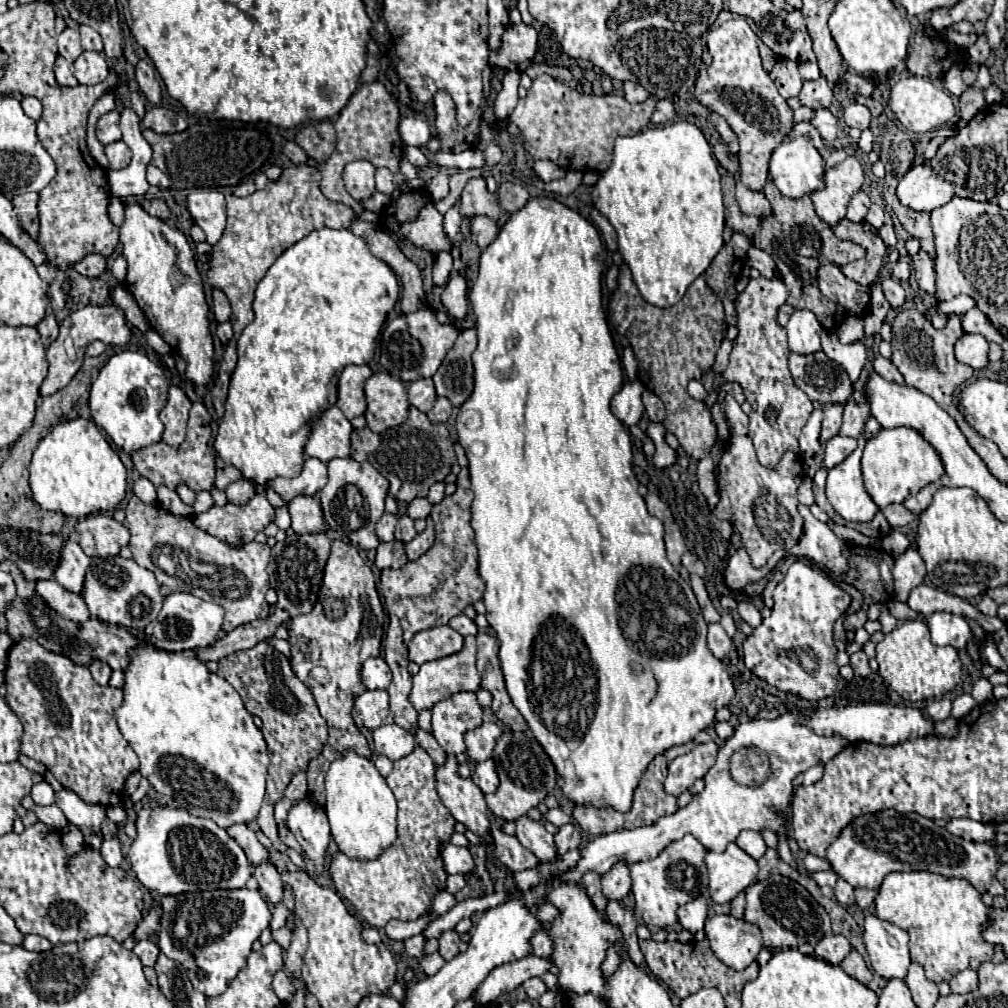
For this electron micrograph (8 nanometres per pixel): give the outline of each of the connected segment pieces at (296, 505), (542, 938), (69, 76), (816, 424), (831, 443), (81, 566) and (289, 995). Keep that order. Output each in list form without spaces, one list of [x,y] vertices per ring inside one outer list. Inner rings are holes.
[[[298,496],[288,504],[292,516],[292,530],[298,534],[324,532],[324,518],[320,502],[312,496]]]
[[[540,930],[532,940],[532,954],[534,956],[550,956],[552,950],[554,950],[554,942],[552,942],[552,936],[546,932],[546,930]]]
[[[62,56],[56,58],[54,64],[54,72],[56,72],[56,80],[60,86],[76,86],[78,80],[74,78],[74,68],[70,62],[66,62]]]
[[[816,408],[806,426],[802,428],[802,434],[800,434],[800,458],[810,458],[814,456],[818,450],[820,450],[820,424],[822,424],[822,416],[824,416],[824,410],[822,408]]]
[[[840,434],[834,436],[832,440],[828,440],[824,444],[824,466],[834,468],[848,454],[852,454],[854,448],[856,448],[856,438],[848,438],[848,436],[840,436]]]
[[[70,538],[62,550],[62,560],[54,574],[54,580],[68,592],[82,594],[84,576],[86,576],[88,566],[90,566],[90,558],[82,552],[76,538]]]
[[[282,970],[274,974],[272,986],[274,986],[276,996],[278,996],[282,1002],[290,1002],[290,1000],[294,998],[294,994],[296,994],[296,988],[294,988],[292,980],[290,980],[290,978],[286,976],[286,972],[282,972]]]

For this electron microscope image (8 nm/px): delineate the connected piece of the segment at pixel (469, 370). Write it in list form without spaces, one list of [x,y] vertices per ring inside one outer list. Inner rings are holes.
[[[476,328],[462,330],[454,348],[442,360],[438,372],[434,374],[434,384],[438,396],[446,396],[452,406],[462,406],[474,388],[474,368],[472,352],[476,348]]]

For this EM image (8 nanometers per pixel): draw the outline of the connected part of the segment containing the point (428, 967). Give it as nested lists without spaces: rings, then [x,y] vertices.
[[[434,952],[434,954],[426,954],[422,960],[420,960],[420,966],[422,970],[428,974],[428,976],[434,976],[434,972],[438,972],[442,966],[444,966],[444,958]]]

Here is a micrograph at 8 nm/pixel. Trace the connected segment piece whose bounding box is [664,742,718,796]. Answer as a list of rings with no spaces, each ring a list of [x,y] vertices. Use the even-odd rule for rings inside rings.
[[[708,742],[708,744],[698,744],[692,752],[674,758],[668,764],[664,790],[672,796],[680,796],[688,788],[692,788],[694,780],[704,778],[704,774],[714,766],[716,754],[718,746],[714,742]]]

